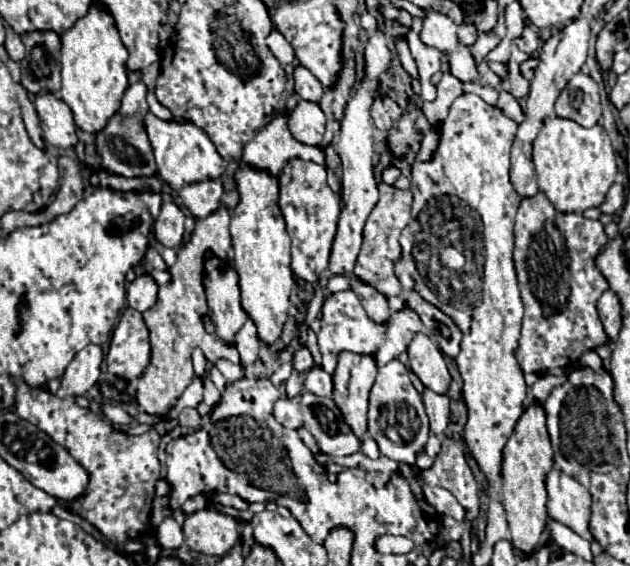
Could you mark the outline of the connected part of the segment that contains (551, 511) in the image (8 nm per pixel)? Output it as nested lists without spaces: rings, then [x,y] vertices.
[[[554,470],[546,478],[548,504],[546,512],[550,520],[556,520],[572,528],[580,536],[588,536],[590,530],[590,496],[570,476]]]

